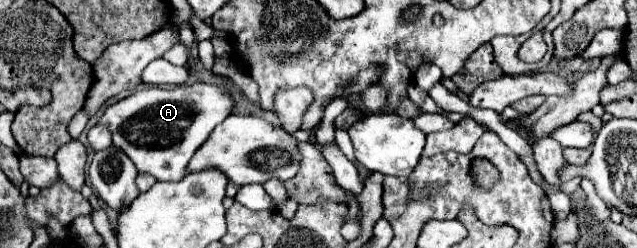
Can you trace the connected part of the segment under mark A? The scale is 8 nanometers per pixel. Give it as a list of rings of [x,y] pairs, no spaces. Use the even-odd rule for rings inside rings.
[[[193,83],[175,89],[143,87],[133,95],[109,105],[99,123],[109,127],[113,147],[129,155],[135,167],[151,173],[157,181],[179,181],[185,177],[185,167],[199,145],[209,137],[233,107],[229,91],[219,85]]]

